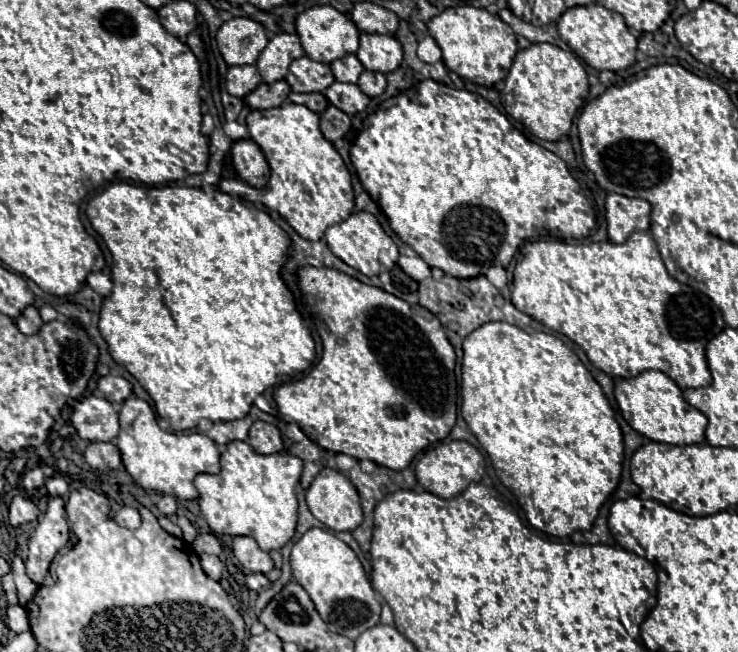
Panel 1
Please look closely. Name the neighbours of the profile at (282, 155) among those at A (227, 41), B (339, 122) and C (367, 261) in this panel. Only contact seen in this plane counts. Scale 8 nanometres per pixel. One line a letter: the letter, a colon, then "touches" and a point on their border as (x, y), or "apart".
A: apart
B: touches (323, 133)
C: touches (341, 221)

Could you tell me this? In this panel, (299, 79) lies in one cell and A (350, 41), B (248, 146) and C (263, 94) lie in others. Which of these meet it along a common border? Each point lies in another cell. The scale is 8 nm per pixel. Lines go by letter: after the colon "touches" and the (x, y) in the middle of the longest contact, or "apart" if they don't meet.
A: touches (316, 60)
B: apart
C: touches (288, 84)

